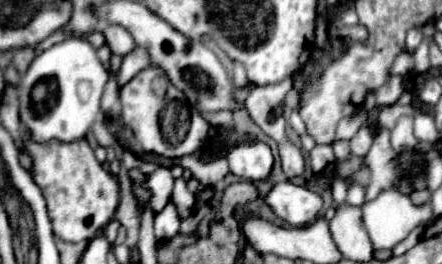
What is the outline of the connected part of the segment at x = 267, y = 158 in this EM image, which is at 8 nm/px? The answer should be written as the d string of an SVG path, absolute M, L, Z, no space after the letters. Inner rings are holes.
M263 142L235 146L227 154L227 160L229 160L229 168L235 176L241 176L251 182L267 180L271 174L273 162L275 162L271 148Z

